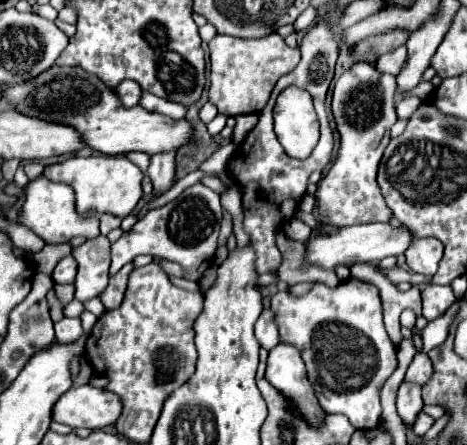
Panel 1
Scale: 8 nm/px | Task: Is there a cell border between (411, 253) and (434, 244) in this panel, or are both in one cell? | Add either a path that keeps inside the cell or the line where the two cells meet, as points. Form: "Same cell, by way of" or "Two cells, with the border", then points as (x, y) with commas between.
Same cell, by way of (422, 249)

